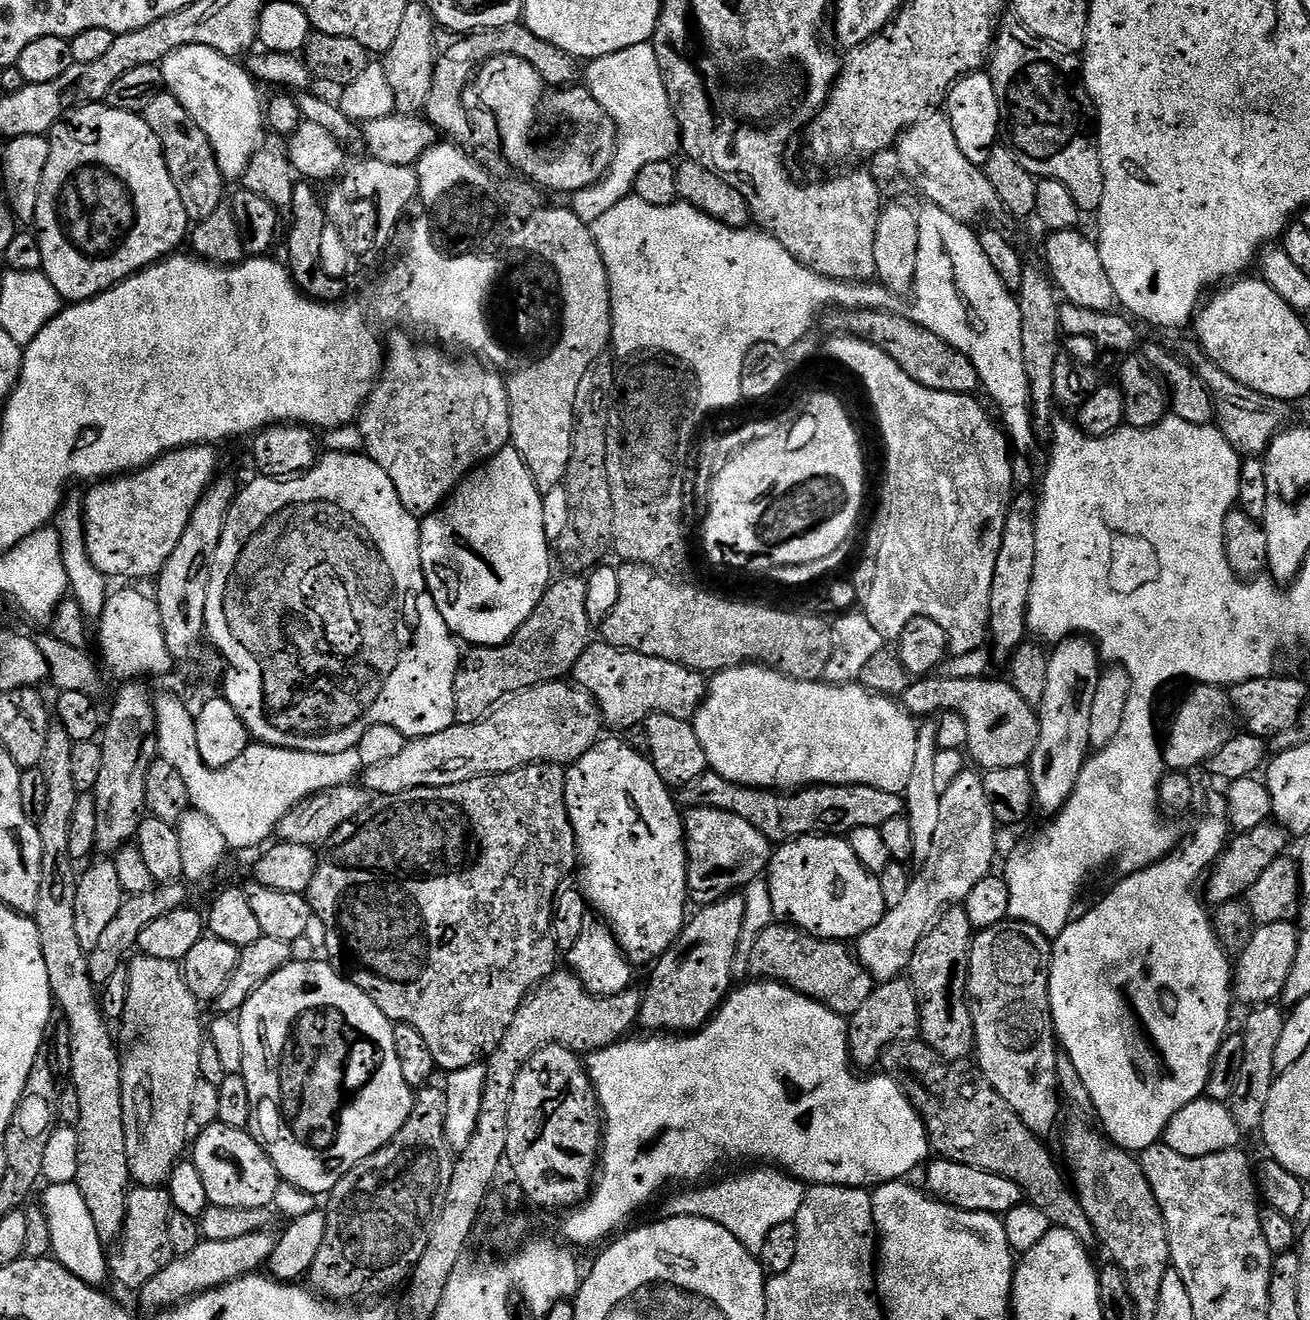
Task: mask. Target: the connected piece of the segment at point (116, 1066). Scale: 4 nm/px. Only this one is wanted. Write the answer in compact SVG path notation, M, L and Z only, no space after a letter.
M53 722L50 734L46 734L46 750L39 767L46 774L46 810L38 822L42 838L42 886L38 890L38 910L34 919L42 942L42 956L46 958L55 1007L64 1012L70 1026L70 1086L78 1090L78 1107L82 1113L82 1118L78 1118L74 1125L78 1138L78 1168L74 1183L86 1200L102 1244L112 1246L124 1232L132 1179L126 1158L126 1134L122 1131L122 1052L119 1047L116 1049L117 1037L108 1029L110 1021L101 1008L98 985L91 980L89 953L84 951L82 942L78 942L74 922L78 868L70 854L70 818L74 814L78 789L73 777L73 743L64 727Z

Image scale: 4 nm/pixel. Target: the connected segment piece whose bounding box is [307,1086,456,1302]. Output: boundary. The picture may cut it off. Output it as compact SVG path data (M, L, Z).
M425 1086L415 1093L410 1118L406 1118L392 1141L370 1154L370 1158L358 1162L327 1197L326 1238L322 1238L318 1258L314 1258L314 1266L307 1275L312 1280L311 1287L321 1297L332 1302L352 1302L355 1296L380 1296L400 1283L401 1287L422 1258L434 1224L442 1215L442 1206L446 1206L446 1193L450 1191L450 1178L454 1178L456 1165L450 1142L446 1142L444 1094L439 1087L432 1087Z

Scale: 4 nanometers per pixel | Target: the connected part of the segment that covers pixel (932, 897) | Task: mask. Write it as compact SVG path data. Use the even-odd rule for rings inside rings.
M965 770L954 778L949 788L940 793L942 815L938 818L938 830L934 834L934 846L930 850L930 858L923 861L924 868L913 875L910 890L906 890L906 898L902 898L899 906L887 909L878 922L866 934L857 936L854 941L854 951L860 960L860 965L872 975L873 981L883 982L903 977L909 971L918 944L927 935L929 929L939 920L941 913L951 905L963 905L964 900L993 871L992 863L996 860L996 828L998 821L990 806L990 798L986 798L984 777L979 771Z

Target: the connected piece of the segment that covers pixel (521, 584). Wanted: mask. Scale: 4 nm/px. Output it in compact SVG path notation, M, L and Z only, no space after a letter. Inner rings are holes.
M509 446L503 448L498 454L491 456L489 460L483 461L479 466L473 468L456 485L456 489L452 491L452 495L435 512L430 513L430 515L420 520L420 553L422 554L422 570L428 583L428 589L438 606L438 610L442 614L442 618L446 622L446 626L461 641L469 640L469 645L479 646L481 648L493 648L499 644L506 643L528 621L530 614L536 609L538 602L544 597L544 591L548 589L549 584L554 579L554 573L552 573L552 560L554 564L554 556L550 551L550 541L546 538L546 526L542 526L543 505L544 497L538 490L538 486L530 474L526 462L522 462L522 458L516 448Z

